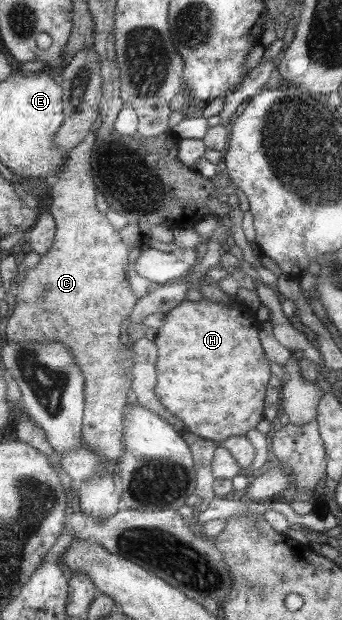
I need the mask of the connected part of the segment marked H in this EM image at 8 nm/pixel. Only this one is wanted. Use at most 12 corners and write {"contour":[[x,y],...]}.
{"contour":[[205,298],[164,314],[155,396],[199,438],[245,436],[269,366],[257,322]]}

